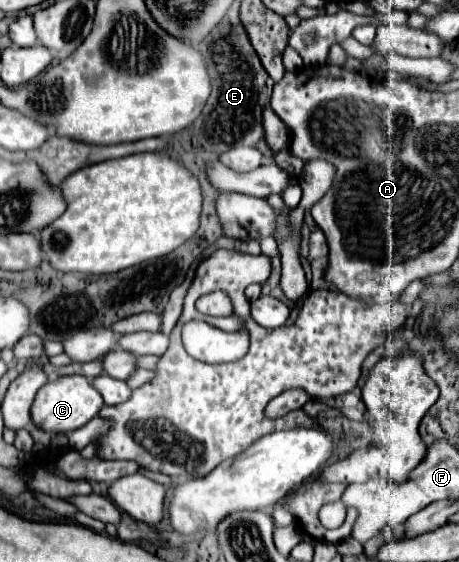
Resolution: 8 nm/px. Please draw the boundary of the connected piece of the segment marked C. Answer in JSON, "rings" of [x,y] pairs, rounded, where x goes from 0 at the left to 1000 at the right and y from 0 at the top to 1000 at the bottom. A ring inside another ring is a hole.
{"rings":[[[148,667],[122,678],[105,678],[83,696],[83,706],[70,721],[70,753],[105,770],[153,770],[187,756],[196,746],[205,746],[222,724],[222,703],[214,699],[214,692],[205,692],[196,674],[179,667]]]}

